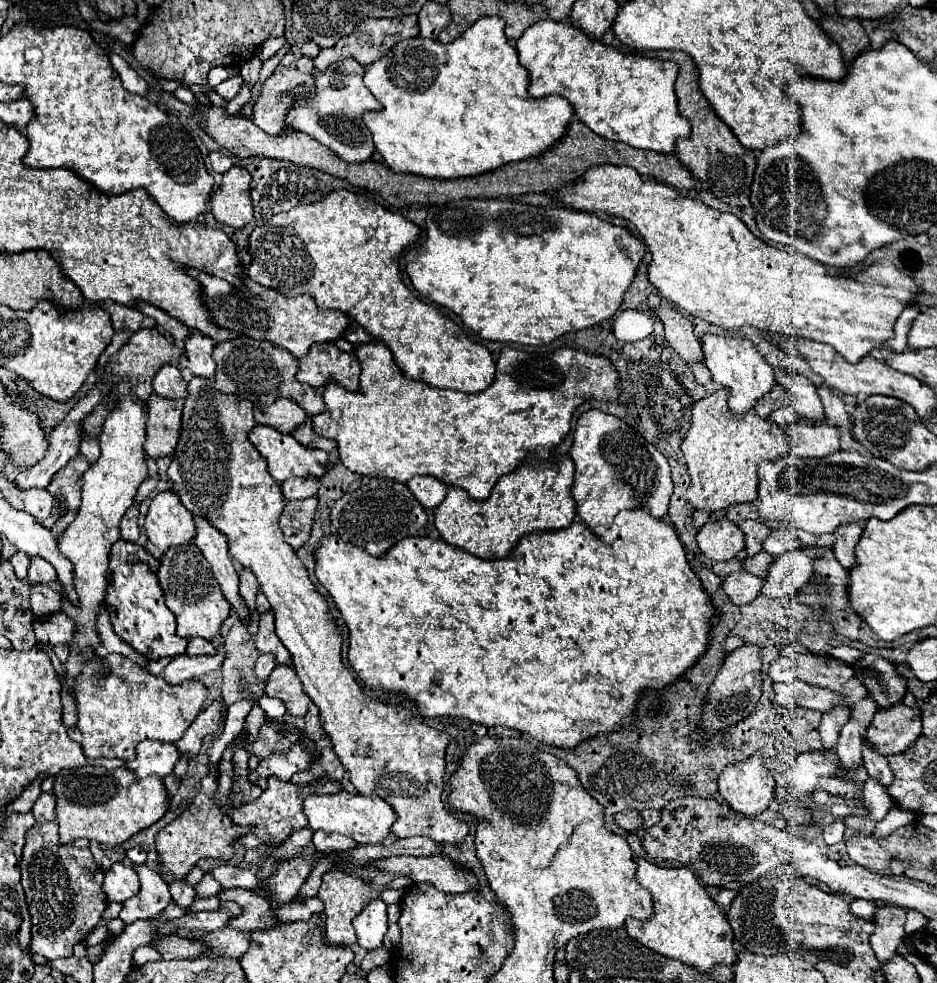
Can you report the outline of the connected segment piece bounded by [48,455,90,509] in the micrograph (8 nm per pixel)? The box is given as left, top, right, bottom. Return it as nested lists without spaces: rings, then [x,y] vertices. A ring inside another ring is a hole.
[[[76,455],[72,461],[56,473],[56,477],[50,483],[50,493],[54,493],[60,501],[64,501],[66,509],[78,509],[80,507],[80,497],[82,497],[82,475],[90,467],[90,463],[82,457]]]

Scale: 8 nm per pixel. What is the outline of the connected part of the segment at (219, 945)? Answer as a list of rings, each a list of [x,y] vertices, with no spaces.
[[[224,927],[220,931],[214,931],[214,933],[208,933],[202,943],[206,943],[214,957],[232,957],[232,959],[240,959],[246,949],[250,947],[250,933],[246,931],[236,931],[232,927]]]

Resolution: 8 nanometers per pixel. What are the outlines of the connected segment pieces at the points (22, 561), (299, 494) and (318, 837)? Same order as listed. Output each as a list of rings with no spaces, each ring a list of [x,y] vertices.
[[[16,553],[12,559],[12,565],[14,565],[14,571],[16,571],[16,577],[20,579],[26,579],[28,577],[28,565],[30,565],[30,555],[28,553]]]
[[[294,477],[282,483],[282,493],[286,499],[306,499],[316,495],[320,487],[320,477]]]
[[[316,831],[314,833],[314,849],[318,853],[332,853],[332,851],[352,851],[356,845],[356,841],[348,839],[348,837],[340,837],[338,833],[328,833],[328,831]]]

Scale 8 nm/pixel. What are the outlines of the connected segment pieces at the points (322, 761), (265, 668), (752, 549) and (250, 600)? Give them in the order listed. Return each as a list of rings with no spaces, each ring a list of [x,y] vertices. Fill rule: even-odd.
[[[326,747],[320,752],[319,758],[310,765],[310,769],[302,771],[302,773],[296,773],[292,777],[294,783],[308,783],[312,779],[318,779],[318,777],[328,777],[328,779],[336,779],[340,781],[342,775],[344,775],[344,767],[340,763],[340,759],[336,757],[334,749],[332,747]]]
[[[264,653],[264,655],[258,657],[258,661],[256,661],[256,669],[254,669],[254,671],[256,671],[258,679],[268,679],[274,667],[276,667],[276,659],[274,659],[274,655],[272,655],[272,653]]]
[[[740,521],[738,527],[742,529],[742,533],[746,537],[746,549],[744,549],[746,557],[752,557],[752,555],[760,553],[762,551],[762,541],[770,533],[770,529],[760,521]]]
[[[242,569],[240,571],[240,595],[246,599],[248,607],[250,607],[250,613],[254,613],[256,605],[256,593],[258,593],[260,585],[258,585],[258,579],[254,577],[254,573],[250,569]]]

